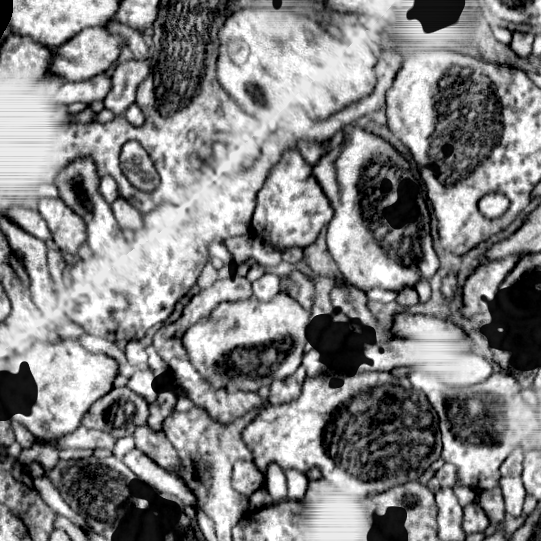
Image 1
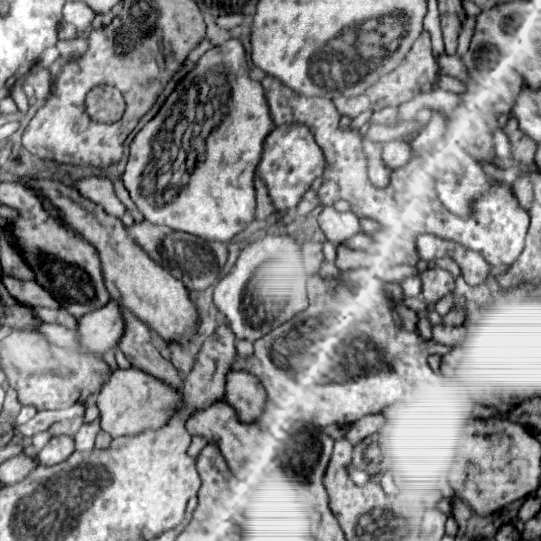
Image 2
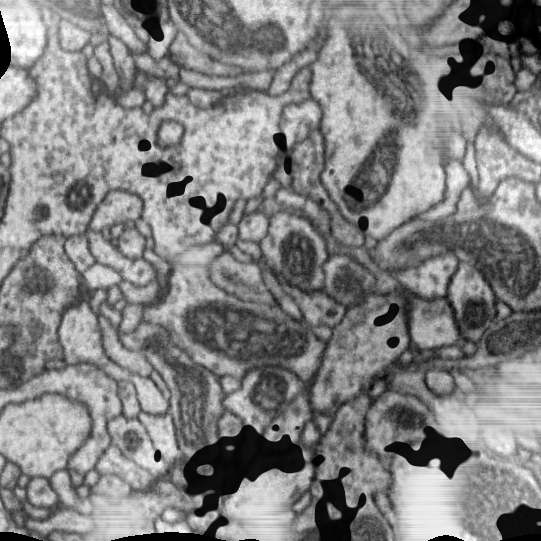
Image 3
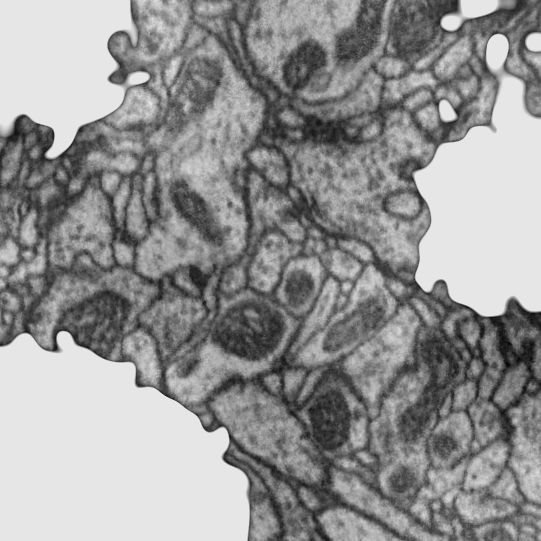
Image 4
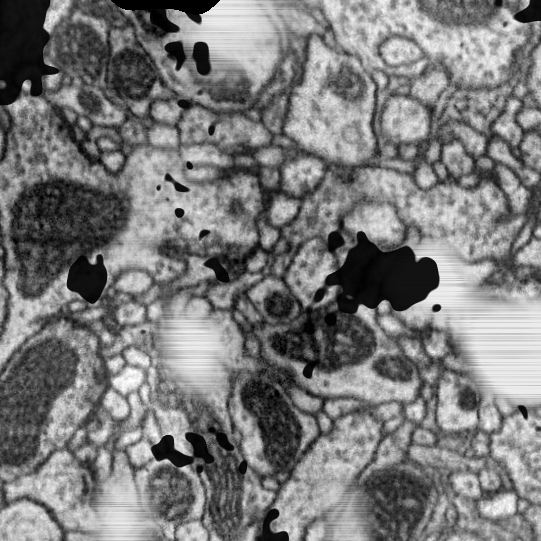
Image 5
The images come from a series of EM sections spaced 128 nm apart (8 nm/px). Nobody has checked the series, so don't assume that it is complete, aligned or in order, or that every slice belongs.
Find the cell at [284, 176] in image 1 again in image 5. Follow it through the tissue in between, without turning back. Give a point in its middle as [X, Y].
[300, 175]

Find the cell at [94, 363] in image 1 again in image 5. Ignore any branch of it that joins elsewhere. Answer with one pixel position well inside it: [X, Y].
[22, 539]

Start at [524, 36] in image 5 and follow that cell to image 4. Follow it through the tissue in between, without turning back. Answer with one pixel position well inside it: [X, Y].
[150, 27]

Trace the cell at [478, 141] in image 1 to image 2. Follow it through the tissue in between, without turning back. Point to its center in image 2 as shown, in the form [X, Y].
[149, 40]

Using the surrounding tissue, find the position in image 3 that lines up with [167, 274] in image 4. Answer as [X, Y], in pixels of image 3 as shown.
[420, 209]

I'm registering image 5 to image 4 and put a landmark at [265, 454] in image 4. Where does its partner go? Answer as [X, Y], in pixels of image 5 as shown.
[347, 471]

